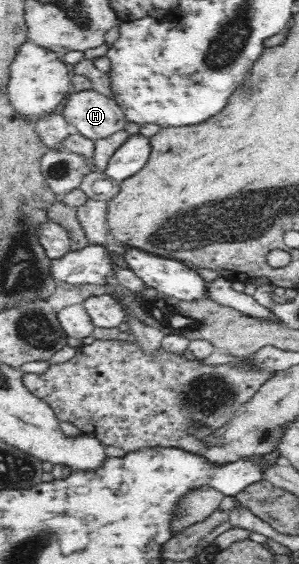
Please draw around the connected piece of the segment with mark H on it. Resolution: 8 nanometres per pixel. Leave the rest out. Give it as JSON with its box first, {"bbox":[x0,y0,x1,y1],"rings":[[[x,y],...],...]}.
{"bbox":[61,89,127,141],"rings":[[[93,89],[72,91],[61,114],[74,132],[93,141],[123,131],[127,123],[119,104]]]}

